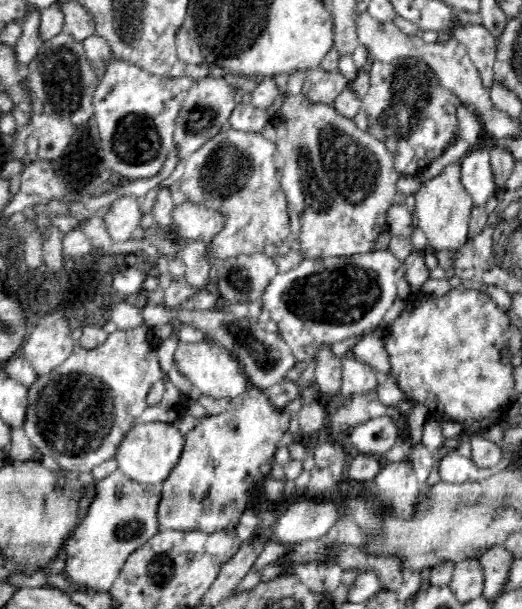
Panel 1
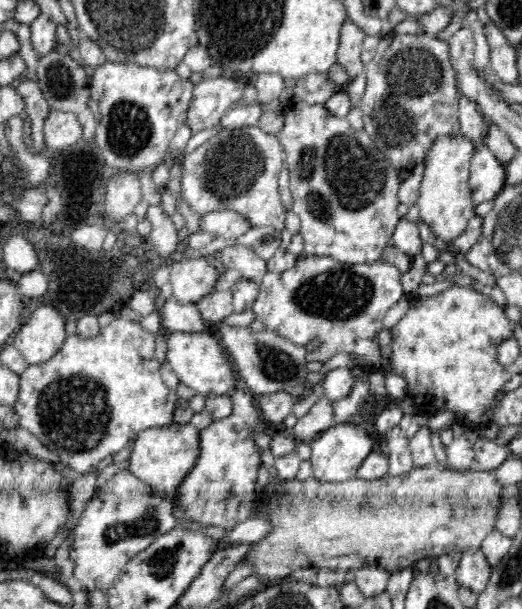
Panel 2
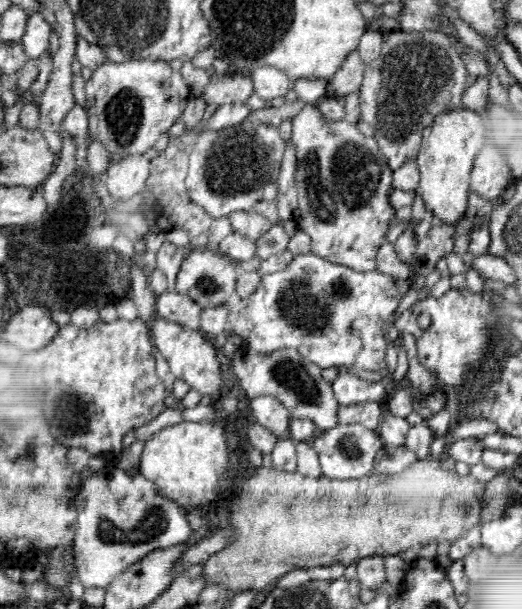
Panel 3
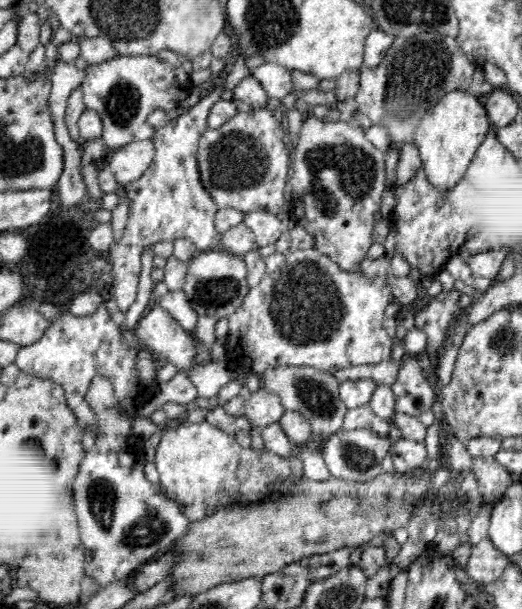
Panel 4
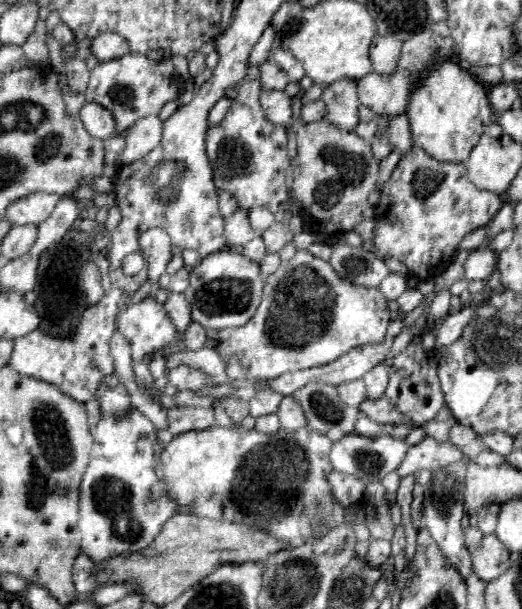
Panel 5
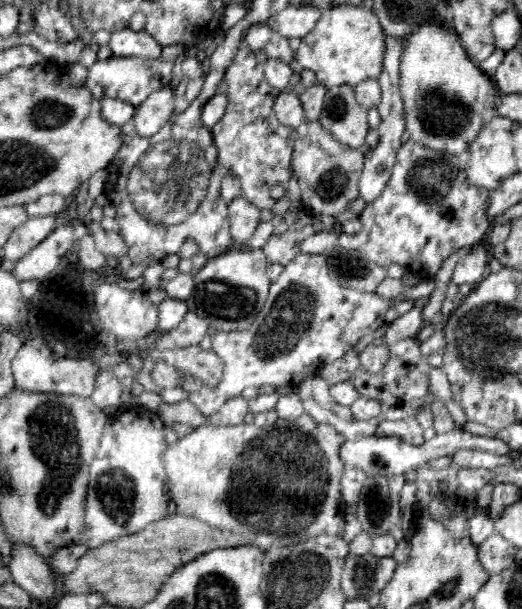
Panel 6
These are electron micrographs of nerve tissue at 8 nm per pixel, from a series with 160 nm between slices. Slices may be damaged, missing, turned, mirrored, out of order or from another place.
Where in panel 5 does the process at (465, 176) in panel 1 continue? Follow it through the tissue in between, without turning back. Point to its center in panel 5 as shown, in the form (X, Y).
(492, 165)

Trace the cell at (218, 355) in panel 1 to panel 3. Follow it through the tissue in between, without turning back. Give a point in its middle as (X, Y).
(192, 359)

